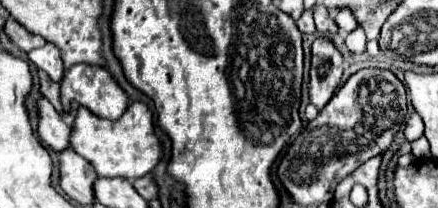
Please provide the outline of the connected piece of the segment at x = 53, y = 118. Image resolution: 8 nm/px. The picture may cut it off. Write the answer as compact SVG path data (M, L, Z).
M41 97L39 101L39 127L37 133L45 145L49 145L53 151L63 151L69 147L69 137L73 129L73 119L75 119L75 109L69 113L69 119L65 115L59 115L51 103Z

